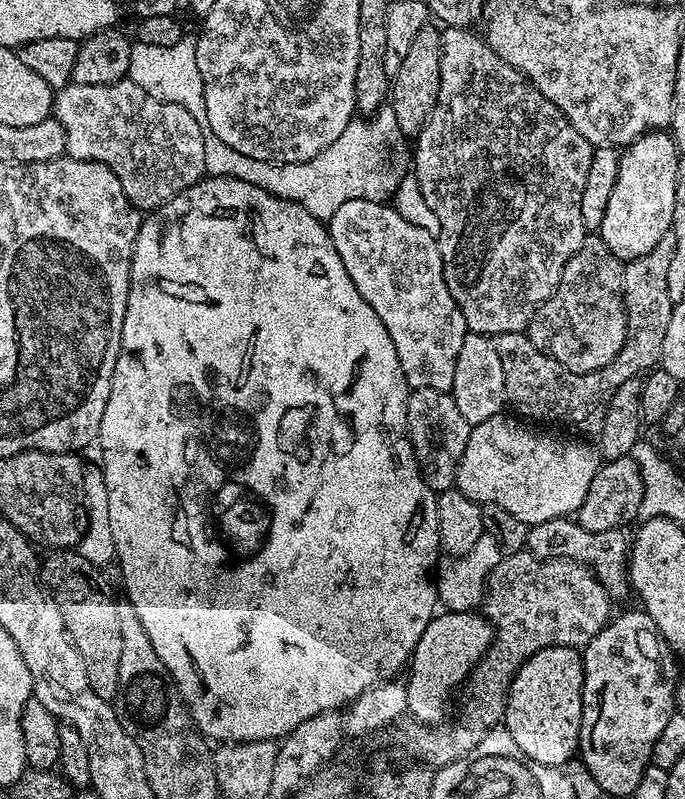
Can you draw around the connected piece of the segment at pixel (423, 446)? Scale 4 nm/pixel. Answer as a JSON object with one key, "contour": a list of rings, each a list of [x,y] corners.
{"contour":[[[429,388],[409,391],[408,437],[422,478],[432,492],[439,494],[455,485],[458,466],[462,462],[462,454],[466,454],[466,442],[471,433],[472,425],[462,418],[451,392]]]}

